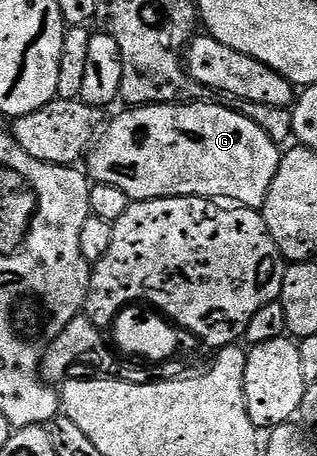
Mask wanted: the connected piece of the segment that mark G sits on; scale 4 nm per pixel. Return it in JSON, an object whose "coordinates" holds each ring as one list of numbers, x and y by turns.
{"coordinates":[[219,102,143,104,124,110,110,122,105,137,103,132,87,153,87,172,96,183,119,186,133,202,168,196,201,196,204,200,232,202,242,208,264,209,267,190,271,190,283,152,251,118,227,110]]}

